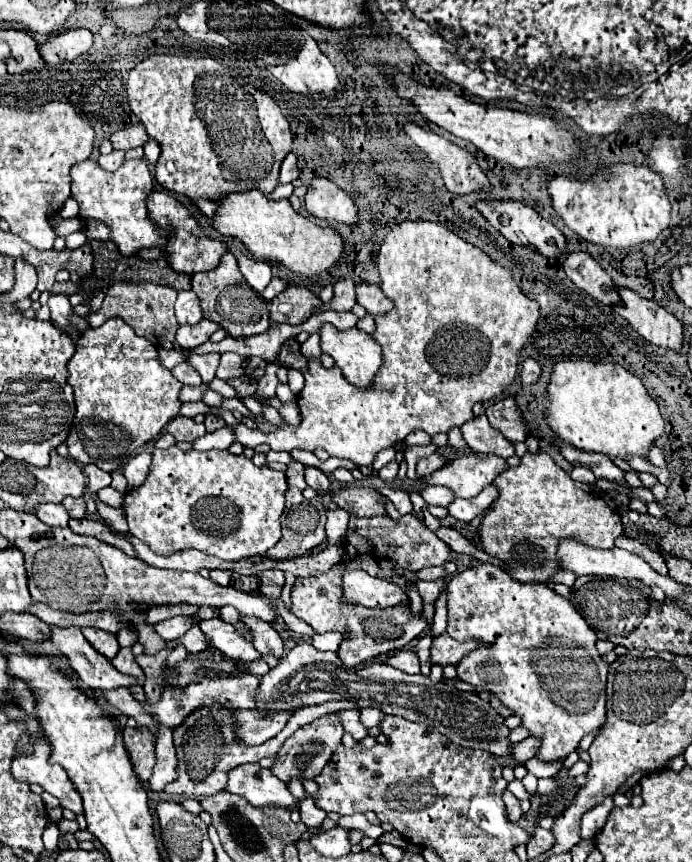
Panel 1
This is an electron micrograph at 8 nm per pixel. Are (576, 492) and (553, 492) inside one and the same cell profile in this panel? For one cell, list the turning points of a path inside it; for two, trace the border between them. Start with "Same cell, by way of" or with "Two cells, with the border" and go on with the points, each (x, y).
Same cell, by way of (555, 494)

